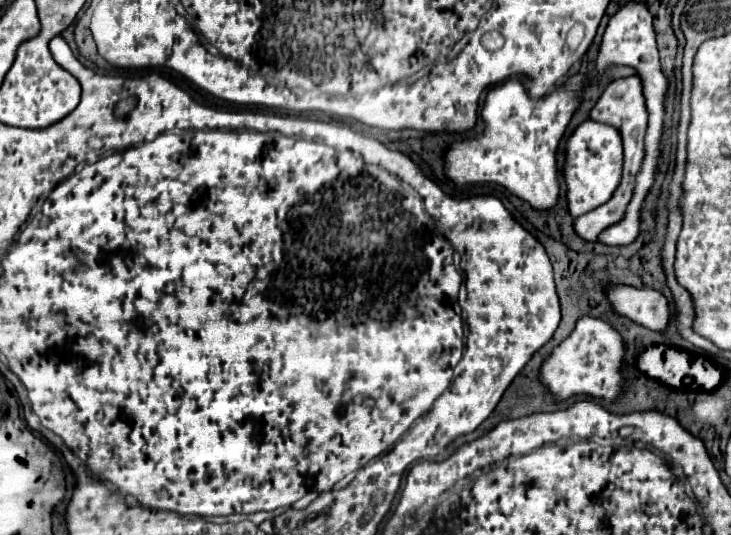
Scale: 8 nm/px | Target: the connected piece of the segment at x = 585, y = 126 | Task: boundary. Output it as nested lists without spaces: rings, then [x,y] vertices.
[[[584,121],[578,125],[578,129],[572,133],[572,137],[566,143],[566,187],[568,187],[568,207],[572,217],[580,217],[598,205],[604,205],[612,193],[618,189],[622,181],[622,165],[624,165],[624,147],[620,133],[606,123],[598,121]]]

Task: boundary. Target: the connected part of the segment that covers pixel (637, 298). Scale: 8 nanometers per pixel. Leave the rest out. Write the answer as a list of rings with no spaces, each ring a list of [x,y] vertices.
[[[618,285],[608,291],[608,299],[620,315],[652,331],[664,333],[668,329],[672,311],[668,299],[660,291],[654,291],[650,287],[636,289],[630,285]]]

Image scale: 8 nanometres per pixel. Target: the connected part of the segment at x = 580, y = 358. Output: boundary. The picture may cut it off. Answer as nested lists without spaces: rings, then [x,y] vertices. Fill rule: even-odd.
[[[580,317],[574,331],[552,349],[548,359],[540,365],[538,379],[552,395],[556,403],[566,401],[574,395],[590,395],[606,401],[616,401],[624,389],[622,359],[624,359],[622,335],[606,321],[596,317]]]

